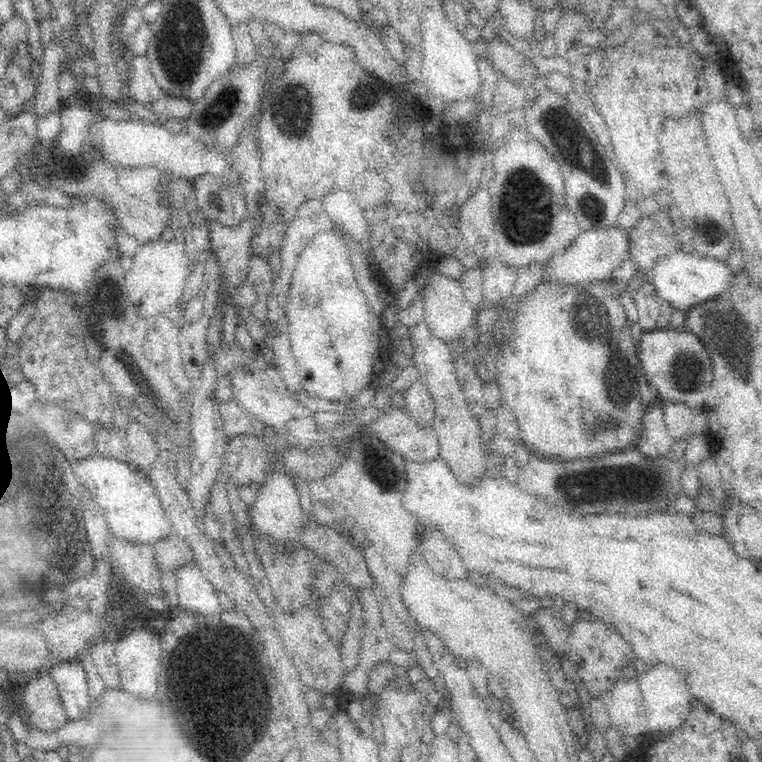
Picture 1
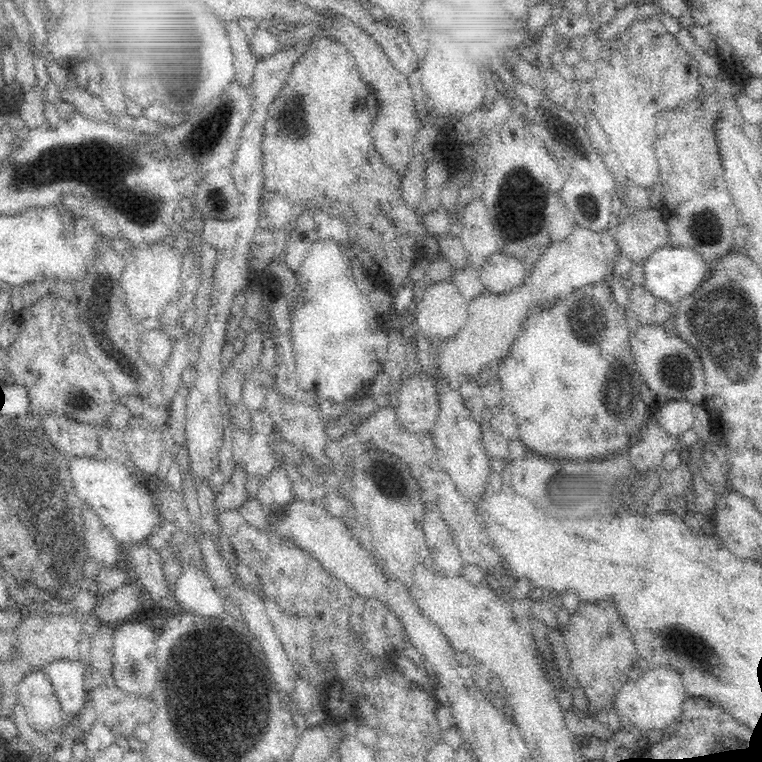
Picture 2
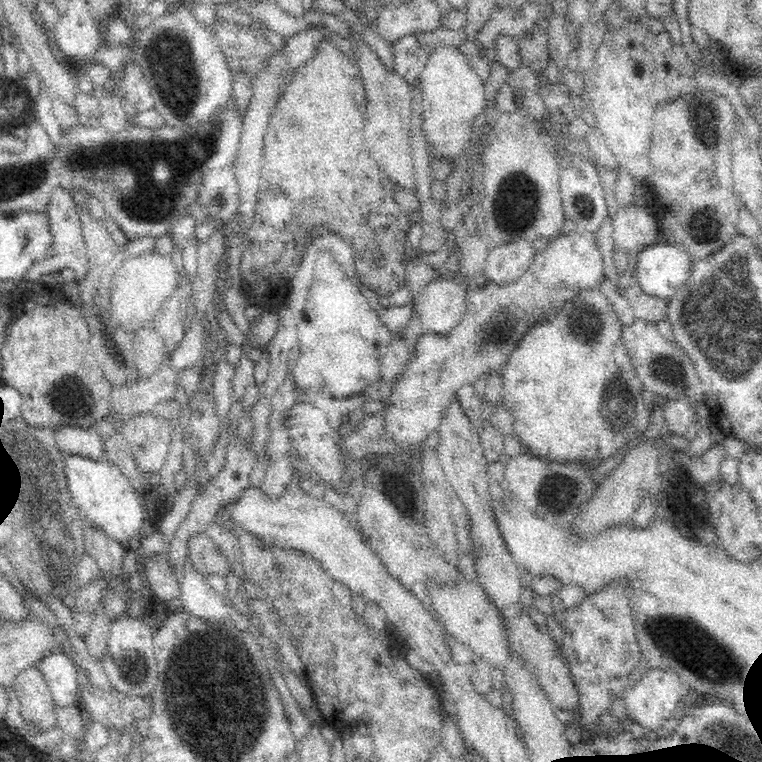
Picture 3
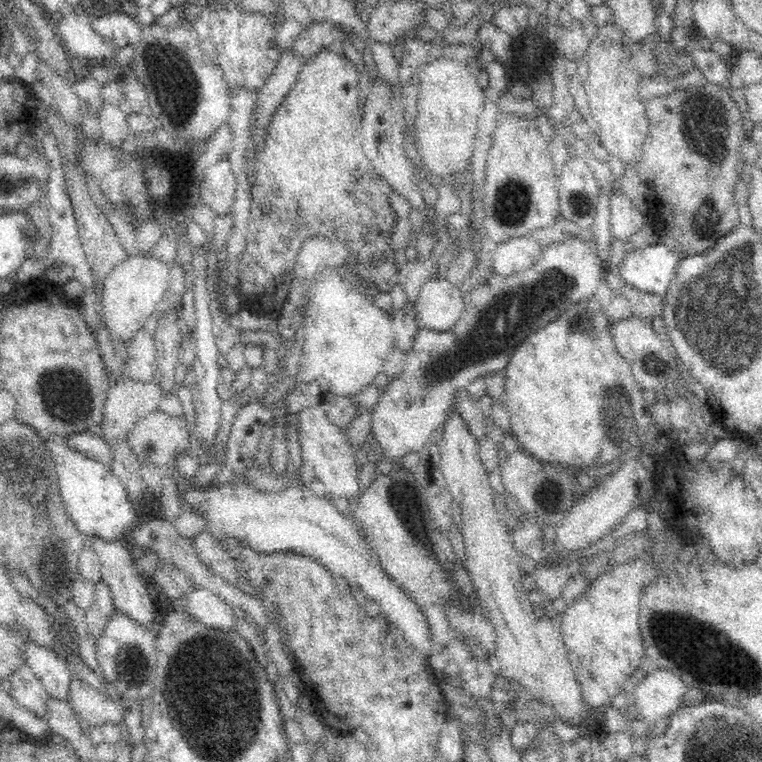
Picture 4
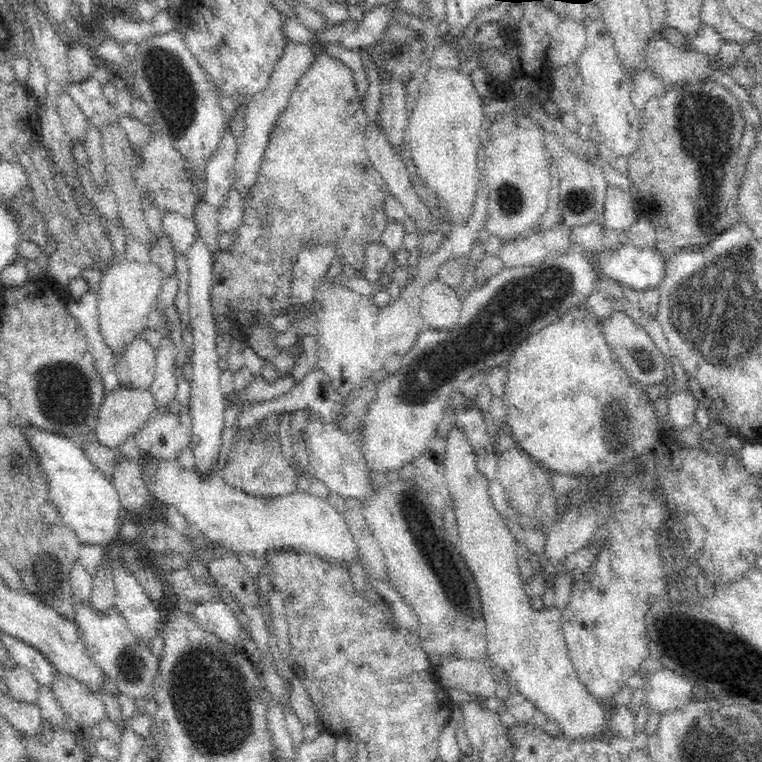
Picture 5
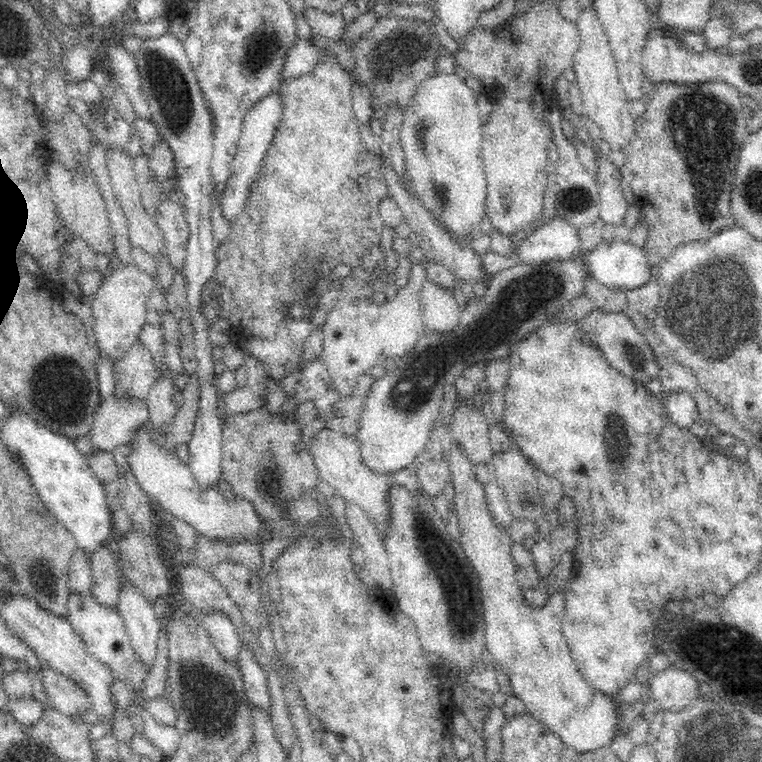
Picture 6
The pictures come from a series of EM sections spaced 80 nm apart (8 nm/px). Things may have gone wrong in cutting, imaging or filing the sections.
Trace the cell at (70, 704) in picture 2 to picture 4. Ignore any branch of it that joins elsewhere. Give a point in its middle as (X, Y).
(56, 673)

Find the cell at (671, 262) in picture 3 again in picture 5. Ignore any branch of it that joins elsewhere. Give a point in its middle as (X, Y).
(642, 269)

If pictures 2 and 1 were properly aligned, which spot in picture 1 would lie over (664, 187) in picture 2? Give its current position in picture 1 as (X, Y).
(664, 187)

